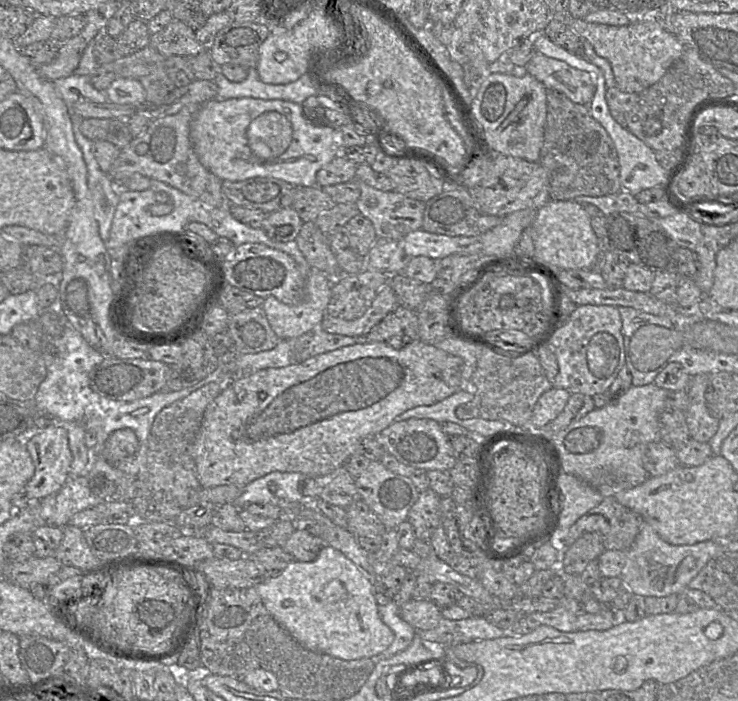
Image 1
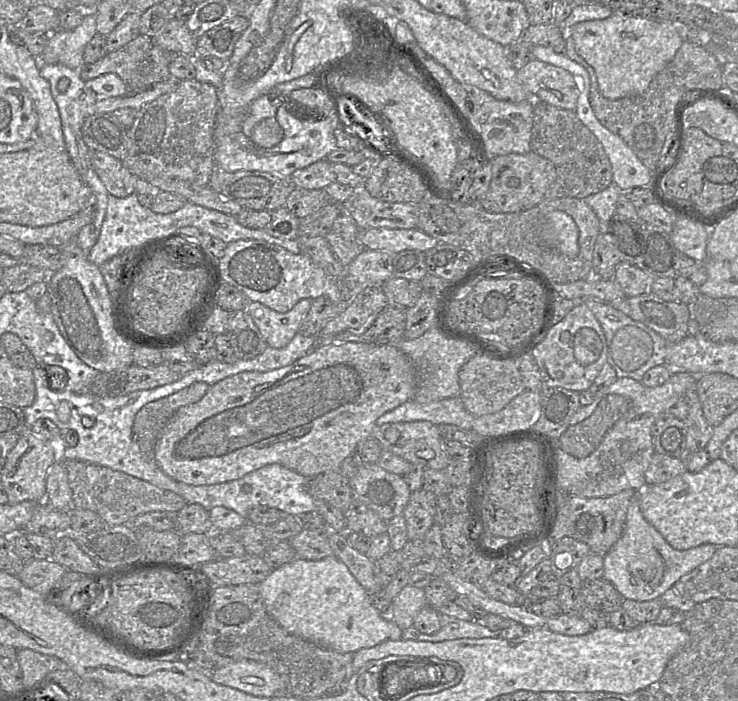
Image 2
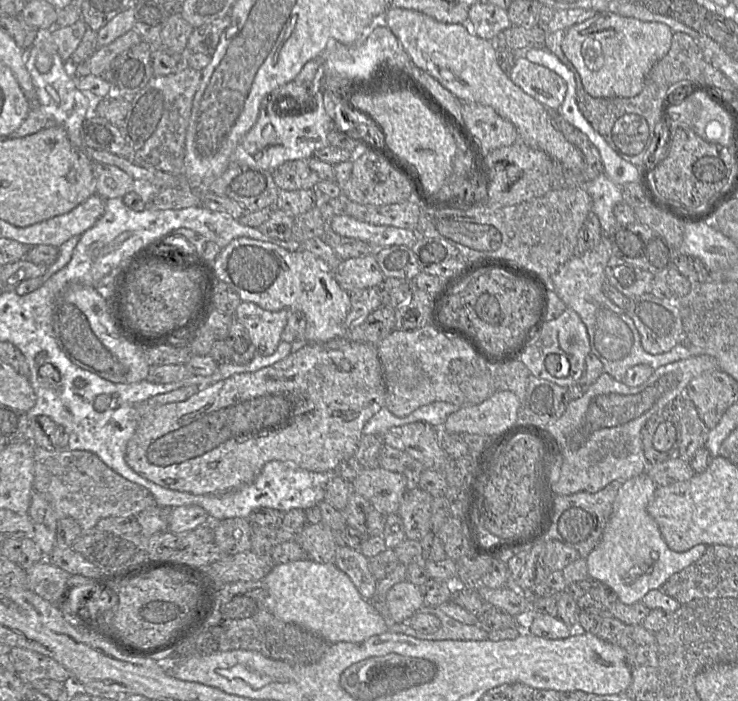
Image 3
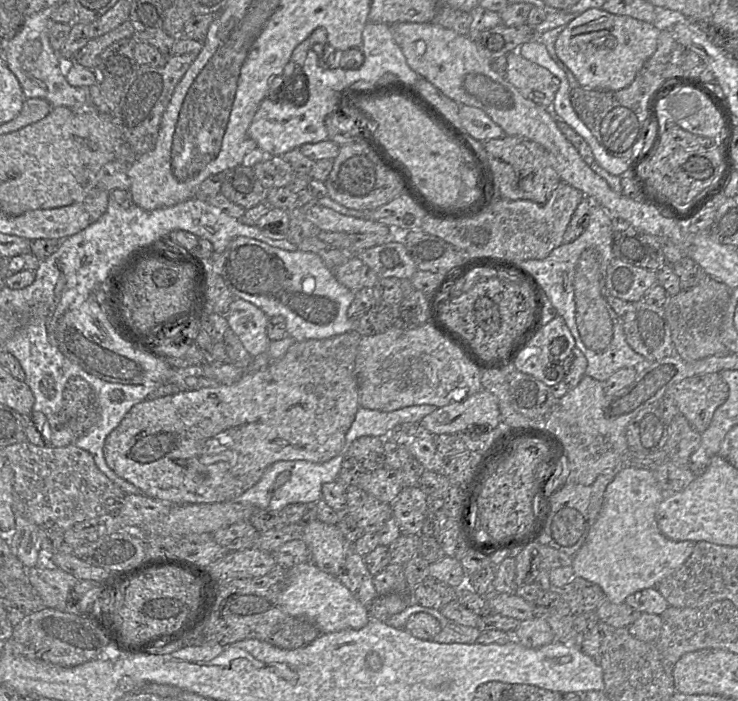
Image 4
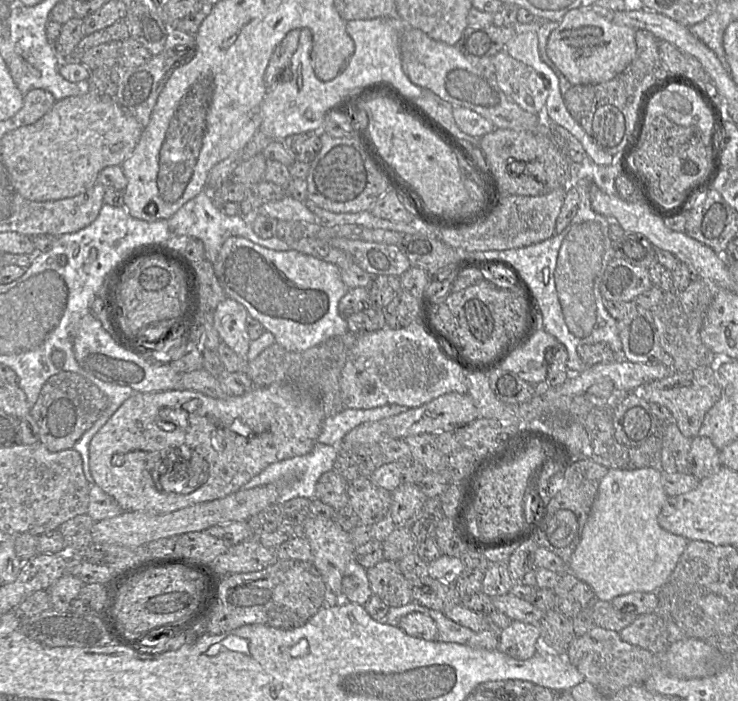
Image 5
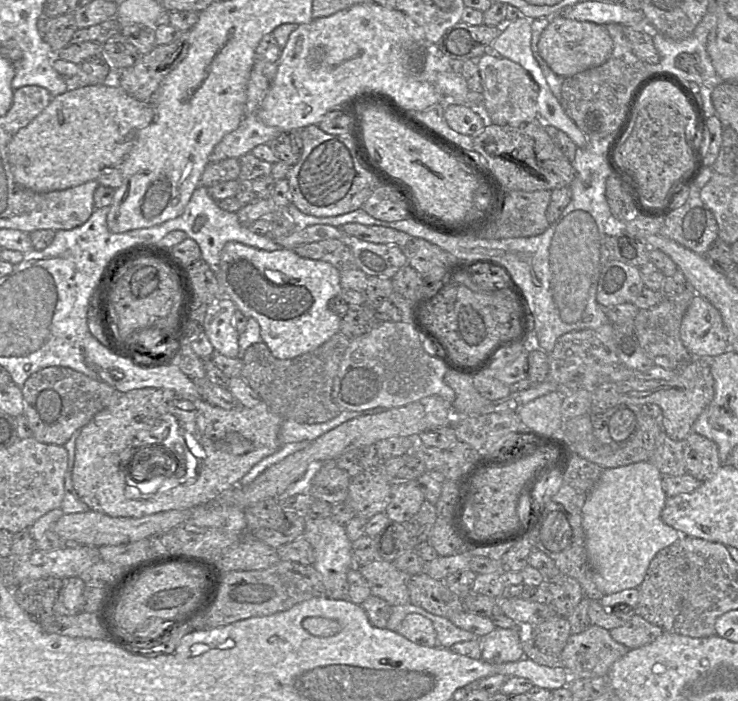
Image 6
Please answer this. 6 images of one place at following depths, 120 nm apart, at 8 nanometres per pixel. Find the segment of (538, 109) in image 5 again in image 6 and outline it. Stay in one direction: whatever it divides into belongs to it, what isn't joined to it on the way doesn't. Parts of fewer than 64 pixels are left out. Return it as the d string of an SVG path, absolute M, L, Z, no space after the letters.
M488 51L477 59L481 77L482 113L488 123L522 126L538 119L539 86L519 64Z

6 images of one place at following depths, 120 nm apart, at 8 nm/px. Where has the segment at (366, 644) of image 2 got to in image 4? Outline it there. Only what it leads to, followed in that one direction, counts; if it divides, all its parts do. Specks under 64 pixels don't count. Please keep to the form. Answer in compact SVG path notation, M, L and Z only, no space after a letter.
M310 560L287 570L286 585L280 607L288 614L312 621L322 633L360 629L371 619L368 606L363 605L337 576L318 568Z

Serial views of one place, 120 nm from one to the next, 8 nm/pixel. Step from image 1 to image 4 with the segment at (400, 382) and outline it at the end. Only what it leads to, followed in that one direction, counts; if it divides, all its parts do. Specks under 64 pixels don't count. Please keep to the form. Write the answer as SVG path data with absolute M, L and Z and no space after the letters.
M284 356L273 360L266 367L255 372L245 372L231 385L220 384L195 391L180 391L153 400L143 400L135 404L123 417L121 422L106 437L103 455L108 467L120 478L136 486L143 495L170 504L217 503L232 501L261 479L265 471L280 461L305 460L313 463L325 463L345 453L346 434L360 408L358 384L353 366L338 362L332 358L311 356L308 359L286 361Z

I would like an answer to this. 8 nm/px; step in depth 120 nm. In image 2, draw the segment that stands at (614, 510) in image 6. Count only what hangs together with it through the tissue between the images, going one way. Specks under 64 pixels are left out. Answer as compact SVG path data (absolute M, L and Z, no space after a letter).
M636 496L628 507L621 537L604 554L603 578L610 581L625 599L650 601L660 598L682 576L709 560L717 548L713 544L703 544L687 550L674 549L645 519Z

